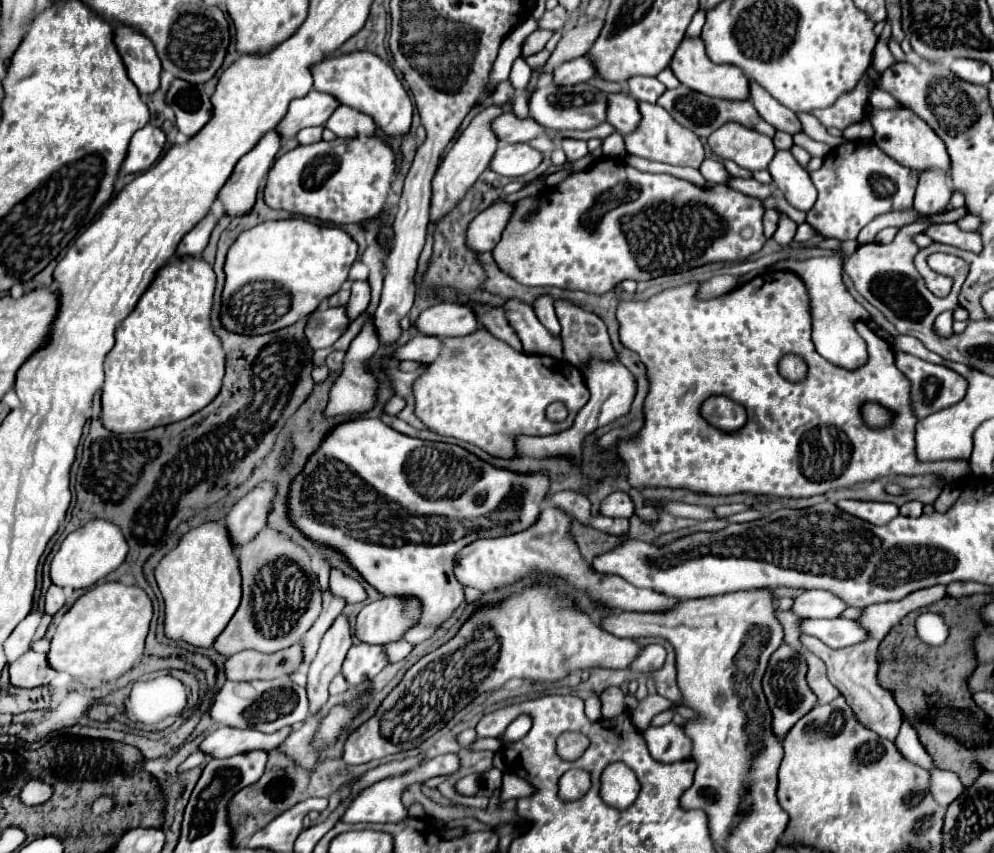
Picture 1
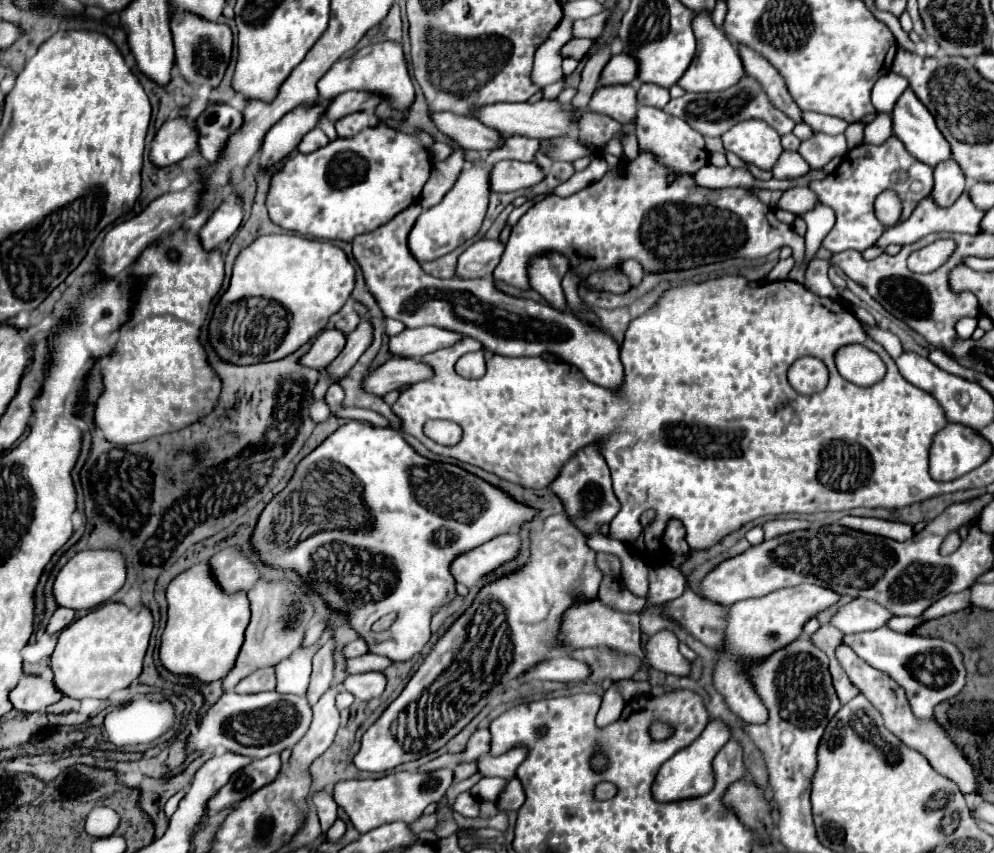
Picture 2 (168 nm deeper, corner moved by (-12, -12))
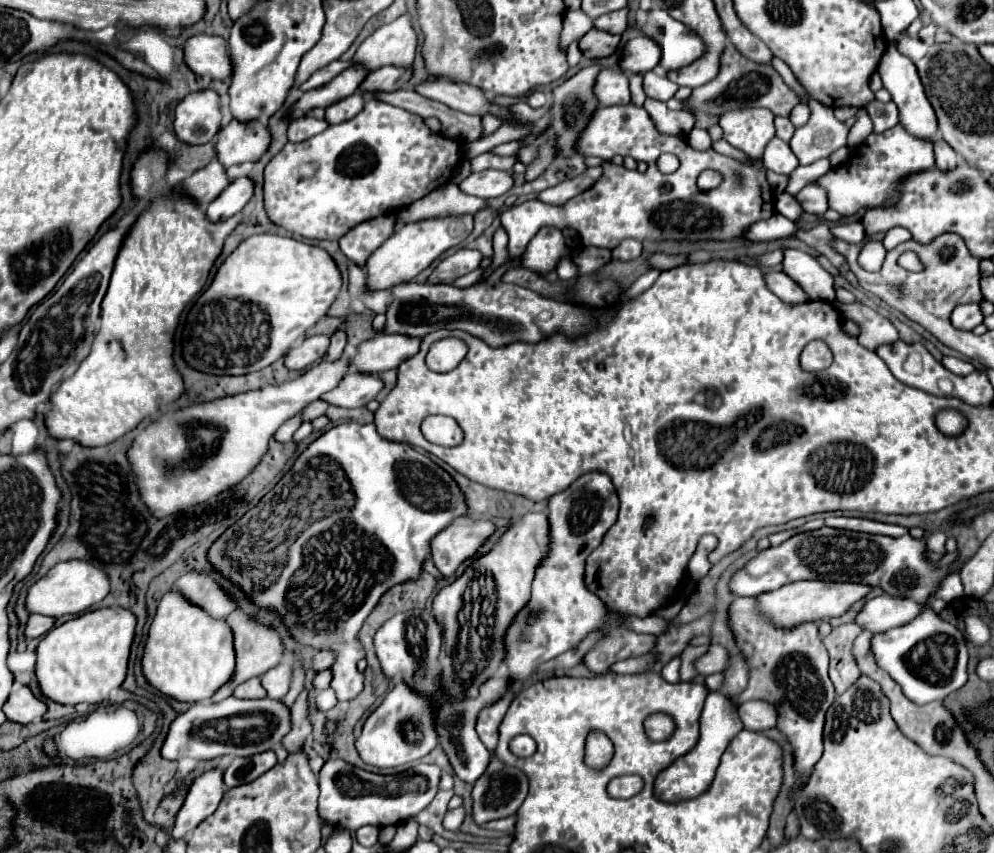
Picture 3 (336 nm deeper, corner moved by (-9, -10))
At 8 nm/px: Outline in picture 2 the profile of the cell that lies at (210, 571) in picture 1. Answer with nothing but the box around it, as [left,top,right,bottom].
[160,562,250,682]

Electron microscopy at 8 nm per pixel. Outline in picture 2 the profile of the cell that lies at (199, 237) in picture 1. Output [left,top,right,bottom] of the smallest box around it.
[200,196,242,250]

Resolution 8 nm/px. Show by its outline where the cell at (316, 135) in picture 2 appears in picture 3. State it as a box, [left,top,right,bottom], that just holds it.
[289,116,329,142]

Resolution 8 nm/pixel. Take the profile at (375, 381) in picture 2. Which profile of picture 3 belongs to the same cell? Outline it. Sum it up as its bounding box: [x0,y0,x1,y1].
[321,372,383,408]

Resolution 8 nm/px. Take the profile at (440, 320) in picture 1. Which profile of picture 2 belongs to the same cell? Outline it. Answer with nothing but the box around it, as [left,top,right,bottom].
[388,328,458,358]

